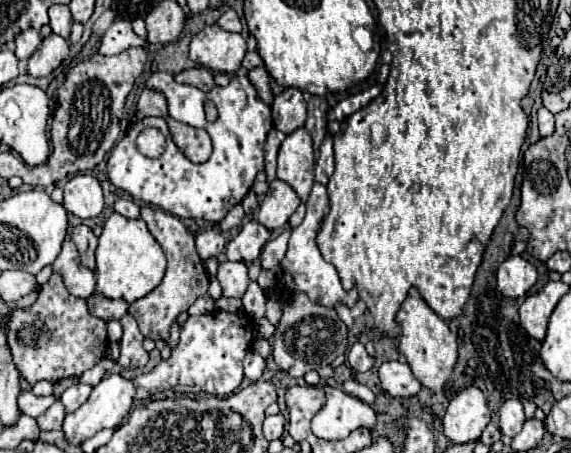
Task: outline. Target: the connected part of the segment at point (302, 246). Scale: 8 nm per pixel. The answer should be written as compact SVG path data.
M314 184L308 202L306 202L306 216L302 220L302 224L298 228L292 230L290 236L290 244L288 244L288 252L282 260L282 268L284 274L278 280L278 286L288 292L288 290L298 290L298 292L306 292L310 296L310 300L322 304L322 306L336 306L338 302L344 302L346 306L354 306L358 302L358 294L356 290L346 292L342 288L342 282L338 278L336 268L330 262L324 262L318 246L316 246L316 232L320 228L322 216L328 212L328 196L326 196L326 188L322 184Z

